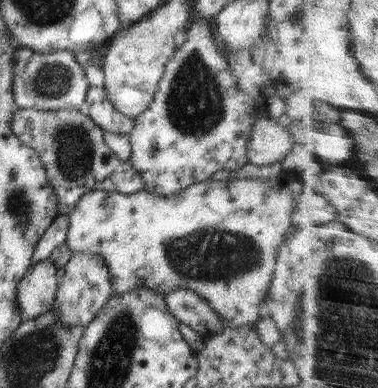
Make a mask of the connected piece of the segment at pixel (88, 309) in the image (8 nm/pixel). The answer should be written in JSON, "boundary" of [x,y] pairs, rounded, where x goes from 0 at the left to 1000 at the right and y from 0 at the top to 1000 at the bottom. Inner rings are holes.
{"boundary":[[[235,649],[190,652],[172,683],[172,704],[153,729],[140,799],[151,822],[172,840],[225,843],[299,763],[294,706],[262,655]]]}

